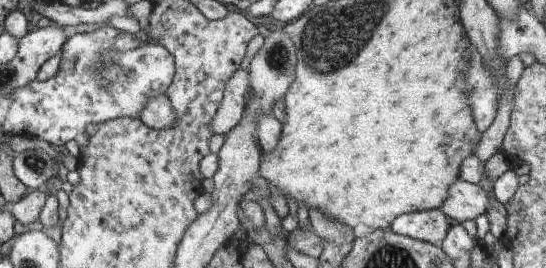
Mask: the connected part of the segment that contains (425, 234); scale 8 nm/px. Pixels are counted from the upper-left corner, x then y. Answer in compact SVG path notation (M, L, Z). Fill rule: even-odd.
M440 208L399 215L390 227L397 234L440 246L450 231L447 216Z

